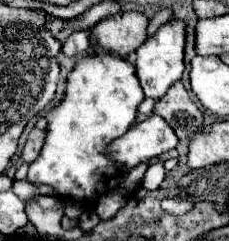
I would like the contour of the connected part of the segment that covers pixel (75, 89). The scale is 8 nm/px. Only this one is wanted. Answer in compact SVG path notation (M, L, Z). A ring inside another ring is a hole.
M111 53L89 55L77 61L75 69L67 75L63 101L45 115L45 143L39 157L29 165L27 179L57 189L61 197L93 207L97 203L97 189L115 189L121 183L119 169L105 155L105 147L127 133L143 99L133 63Z

